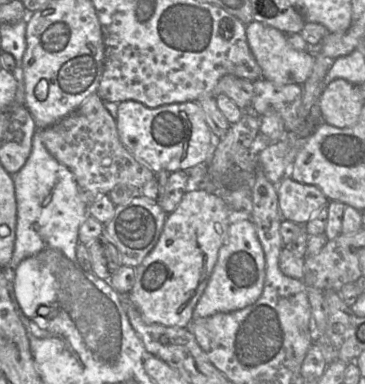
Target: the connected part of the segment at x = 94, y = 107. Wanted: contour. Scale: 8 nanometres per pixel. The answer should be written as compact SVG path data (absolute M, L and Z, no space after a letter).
M98 93L90 95L78 109L67 117L50 127L42 129L41 139L48 152L73 173L80 197L87 205L90 205L99 197L109 194L118 184L128 185L139 194L143 185L154 175L154 171L135 159L123 145L118 134L116 119L105 108Z

